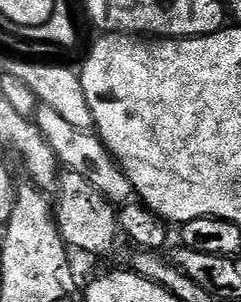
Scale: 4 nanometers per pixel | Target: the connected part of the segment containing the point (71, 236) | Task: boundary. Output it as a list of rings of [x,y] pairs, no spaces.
[[[67,170],[57,181],[59,201],[54,201],[55,220],[59,224],[59,233],[67,243],[68,249],[88,252],[91,256],[103,256],[111,252],[121,241],[121,216],[116,205],[101,190],[93,186],[88,178]]]

